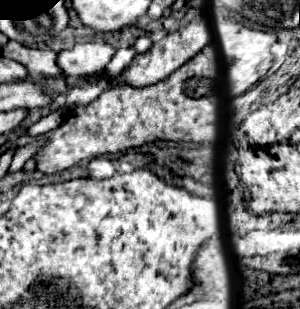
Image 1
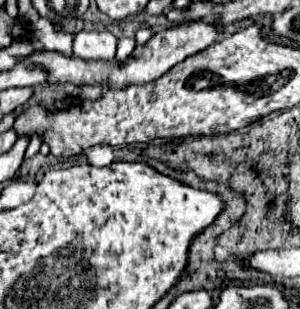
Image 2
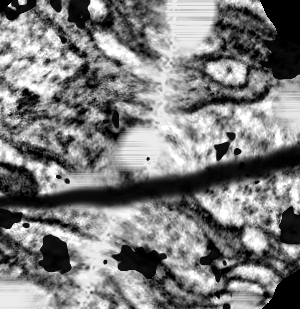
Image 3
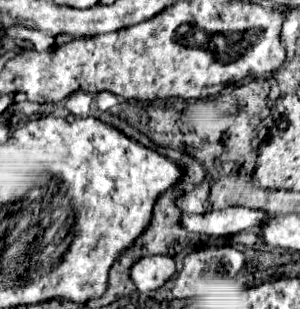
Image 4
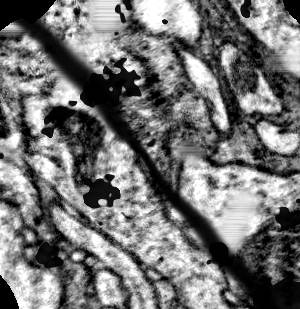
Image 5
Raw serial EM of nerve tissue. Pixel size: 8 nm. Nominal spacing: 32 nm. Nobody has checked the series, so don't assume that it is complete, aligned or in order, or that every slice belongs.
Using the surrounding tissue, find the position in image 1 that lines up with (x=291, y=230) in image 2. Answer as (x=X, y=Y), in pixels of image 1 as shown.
(x=247, y=216)

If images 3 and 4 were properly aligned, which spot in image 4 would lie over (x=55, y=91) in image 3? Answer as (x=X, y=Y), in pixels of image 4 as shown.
(x=268, y=145)

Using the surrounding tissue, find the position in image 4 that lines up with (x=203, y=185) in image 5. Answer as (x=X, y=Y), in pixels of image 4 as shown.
(x=137, y=174)

